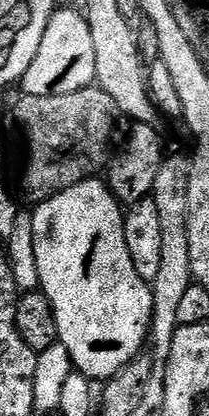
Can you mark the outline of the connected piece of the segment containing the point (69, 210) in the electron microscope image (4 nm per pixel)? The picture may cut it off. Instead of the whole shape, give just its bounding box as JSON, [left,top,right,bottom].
[32,179,153,382]

